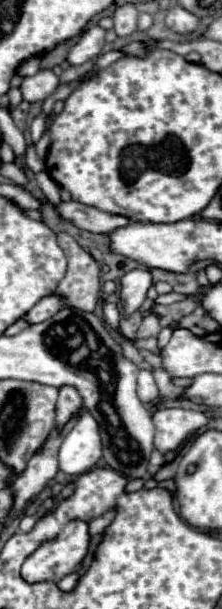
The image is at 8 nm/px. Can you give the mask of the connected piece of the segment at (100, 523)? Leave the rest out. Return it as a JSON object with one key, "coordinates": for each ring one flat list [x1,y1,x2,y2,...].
{"coordinates":[[108,510,108,512,104,512,100,518,92,518,90,520,90,536,96,536,96,534,100,534,110,522,112,522,112,518,114,518,114,514,116,514,116,510]]}

